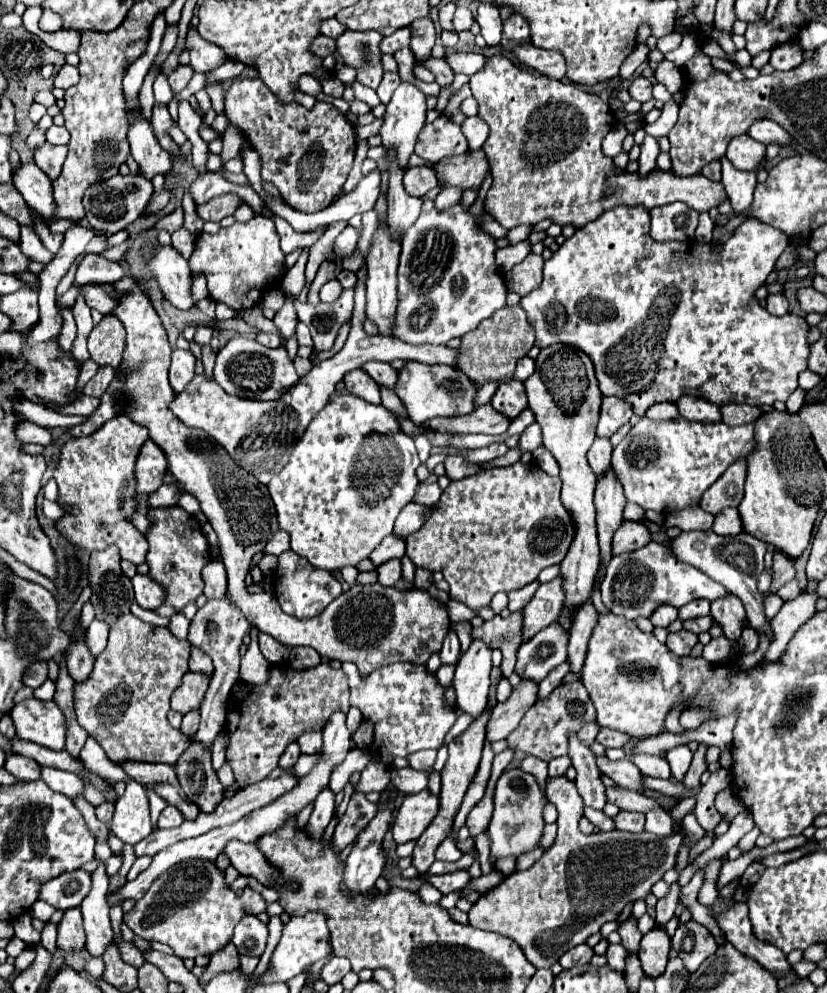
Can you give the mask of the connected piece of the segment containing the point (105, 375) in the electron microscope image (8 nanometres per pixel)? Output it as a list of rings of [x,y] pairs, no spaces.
[[[109,365],[107,367],[99,367],[99,371],[95,373],[95,377],[87,381],[85,395],[89,395],[89,397],[101,397],[105,393],[105,389],[109,387],[109,383],[111,383],[113,377],[115,377],[115,369],[113,367],[109,367]]]

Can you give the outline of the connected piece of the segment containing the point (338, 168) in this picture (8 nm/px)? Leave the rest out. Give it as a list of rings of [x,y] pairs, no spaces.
[[[239,77],[225,97],[225,113],[261,155],[263,181],[271,181],[295,211],[317,213],[343,191],[357,141],[353,125],[331,103],[317,101],[311,111],[299,103],[283,105],[259,77]]]

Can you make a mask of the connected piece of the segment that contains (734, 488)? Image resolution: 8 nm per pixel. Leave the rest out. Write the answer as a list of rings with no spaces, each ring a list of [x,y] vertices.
[[[737,461],[731,465],[701,497],[699,507],[711,515],[717,515],[725,507],[737,507],[743,499],[743,483],[747,475],[747,463]]]

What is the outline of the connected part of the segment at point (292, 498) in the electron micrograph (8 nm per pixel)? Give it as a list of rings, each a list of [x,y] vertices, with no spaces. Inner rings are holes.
[[[333,395],[295,445],[289,463],[267,485],[279,527],[291,535],[291,551],[327,571],[367,559],[383,537],[391,535],[399,511],[413,499],[419,485],[415,477],[419,463],[413,439],[401,433],[395,417],[383,405],[367,403],[355,395]]]

